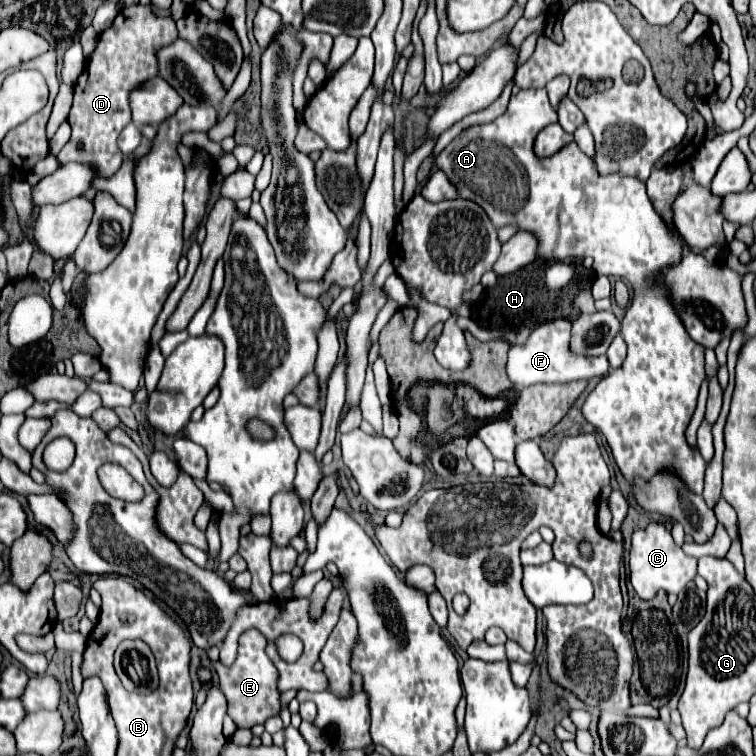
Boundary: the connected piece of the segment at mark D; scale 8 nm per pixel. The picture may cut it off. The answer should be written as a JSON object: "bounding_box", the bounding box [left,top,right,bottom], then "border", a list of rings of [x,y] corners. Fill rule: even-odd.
{"bounding_box":[58,5,178,177],"border":[[[132,5],[132,7],[122,7],[120,13],[116,15],[112,27],[108,27],[104,33],[100,33],[98,37],[98,47],[92,53],[92,57],[86,63],[84,73],[78,77],[78,83],[74,87],[74,103],[68,115],[68,123],[72,125],[72,137],[70,141],[62,147],[62,151],[58,153],[60,163],[82,163],[88,167],[96,167],[98,177],[112,177],[120,165],[122,165],[122,153],[118,151],[118,135],[120,131],[132,121],[130,117],[130,105],[128,105],[128,95],[132,89],[140,87],[144,81],[148,81],[148,77],[156,77],[158,75],[158,63],[156,63],[156,51],[164,45],[170,45],[170,41],[176,41],[178,31],[176,31],[176,23],[170,17],[156,17],[150,9],[150,5]],[[78,141],[84,143],[84,147],[78,147]]]}

